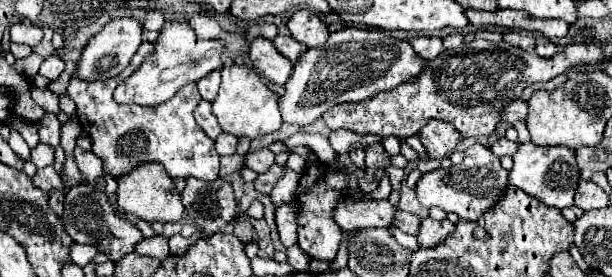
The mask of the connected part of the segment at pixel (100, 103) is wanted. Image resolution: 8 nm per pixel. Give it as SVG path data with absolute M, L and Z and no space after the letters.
M145 41L139 51L135 53L133 61L127 65L127 69L123 69L121 75L113 77L113 79L105 79L105 81L85 81L81 77L77 77L77 73L71 77L69 81L69 87L67 87L67 95L75 101L77 105L77 117L79 117L79 123L83 123L83 131L89 135L91 139L91 151L103 161L103 177L105 175L111 175L115 181L121 179L125 173L131 173L133 169L137 169L139 165L145 165L145 163L161 163L165 167L165 171L169 173L171 179L189 179L189 177L195 177L195 179L203 179L203 181L215 181L219 177L219 155L215 151L215 143L213 139L209 139L201 129L199 125L195 123L193 119L193 111L195 107L199 105L201 101L201 95L197 91L197 85L185 85L179 89L179 93L175 93L169 101L157 105L157 107L143 107L143 105L117 105L113 101L113 91L115 87L125 81L127 77L131 77L139 67L141 67L141 61L153 53L155 45Z

